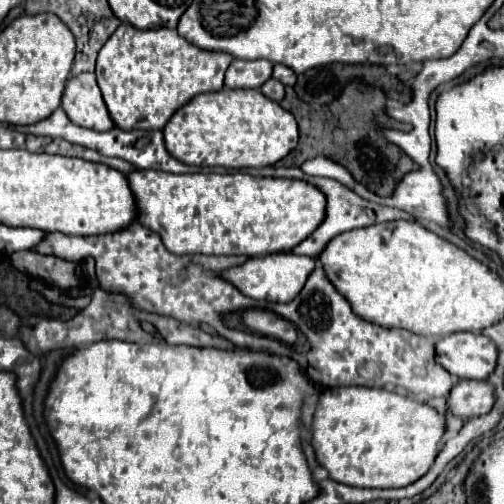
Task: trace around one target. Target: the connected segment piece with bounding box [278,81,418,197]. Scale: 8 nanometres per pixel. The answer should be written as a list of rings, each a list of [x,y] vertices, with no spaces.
[[[352,81],[338,99],[322,109],[312,109],[294,93],[292,87],[286,87],[286,97],[280,101],[280,105],[296,117],[300,127],[298,147],[278,163],[280,167],[300,167],[306,159],[326,155],[348,167],[356,181],[364,183],[370,191],[382,197],[392,195],[396,181],[400,181],[404,173],[418,171],[418,165],[396,145],[390,145],[390,141],[386,141],[386,137],[380,133],[380,129],[408,129],[408,125],[402,125],[386,115],[386,93],[380,87]]]

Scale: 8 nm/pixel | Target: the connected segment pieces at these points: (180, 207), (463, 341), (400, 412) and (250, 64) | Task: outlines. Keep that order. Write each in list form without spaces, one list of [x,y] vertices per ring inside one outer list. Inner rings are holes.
[[[138,169],[128,173],[130,189],[138,205],[138,221],[156,231],[166,249],[176,255],[268,255],[278,251],[292,251],[300,241],[312,235],[324,221],[326,197],[314,185],[300,179],[286,177],[254,177],[248,173],[186,173],[174,175],[164,171]]]
[[[452,333],[436,343],[436,361],[458,379],[486,379],[498,363],[498,349],[482,333]]]
[[[338,387],[320,395],[320,405],[314,415],[314,439],[318,463],[328,469],[330,477],[338,483],[352,487],[406,487],[428,473],[436,453],[442,449],[442,435],[446,431],[446,419],[434,407],[414,401],[410,397],[370,387]]]
[[[234,59],[226,71],[226,87],[230,87],[230,89],[258,89],[270,77],[272,77],[270,61]]]

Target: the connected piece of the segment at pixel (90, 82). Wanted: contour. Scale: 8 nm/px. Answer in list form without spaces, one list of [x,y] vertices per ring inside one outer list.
[[[82,73],[78,77],[70,77],[62,95],[62,109],[68,119],[76,125],[96,131],[114,129],[112,119],[108,117],[106,103],[96,85],[94,73]]]

